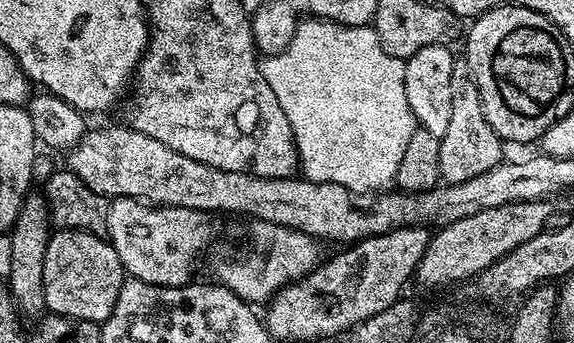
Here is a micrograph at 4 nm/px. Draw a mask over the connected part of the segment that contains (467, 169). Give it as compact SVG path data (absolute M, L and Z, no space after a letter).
M465 59L455 60L454 63L452 97L448 112L450 118L446 128L440 133L440 171L443 182L455 185L502 164L504 142L496 135L496 131L492 131L488 119L484 119L480 91L470 73L470 65Z

